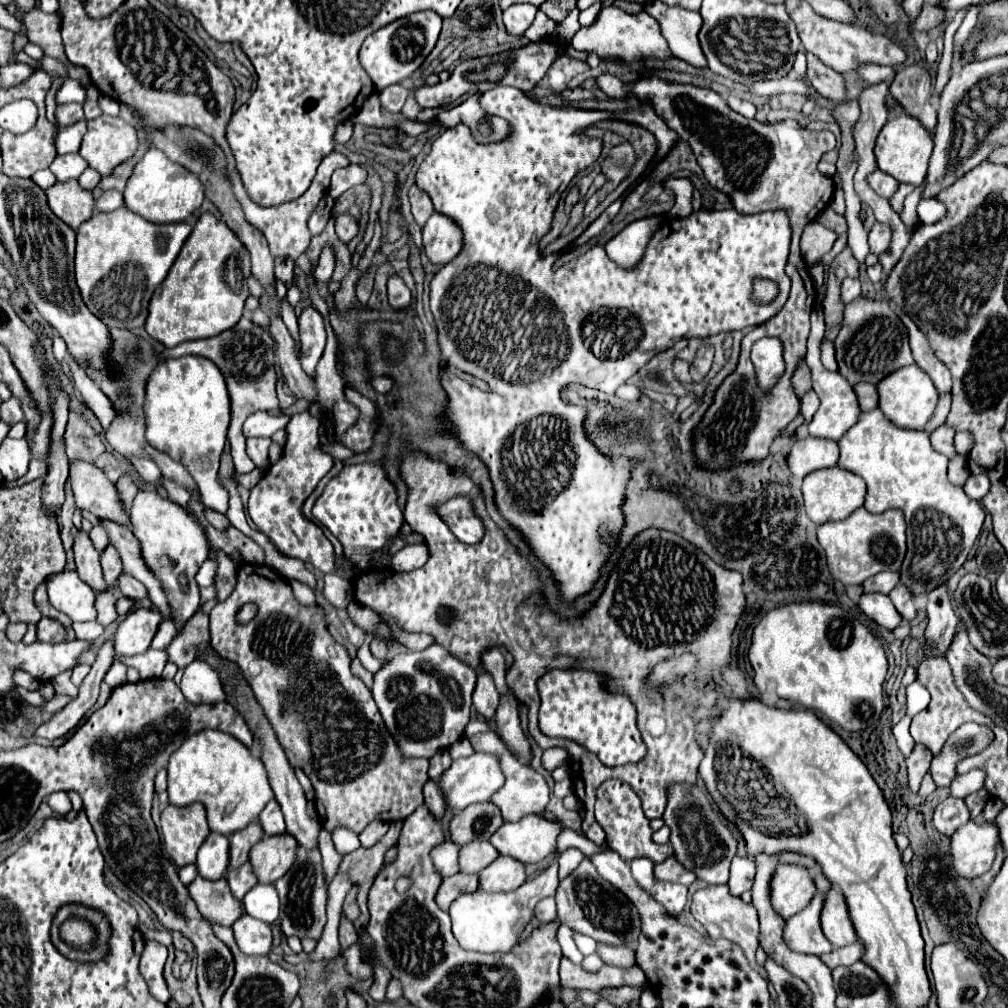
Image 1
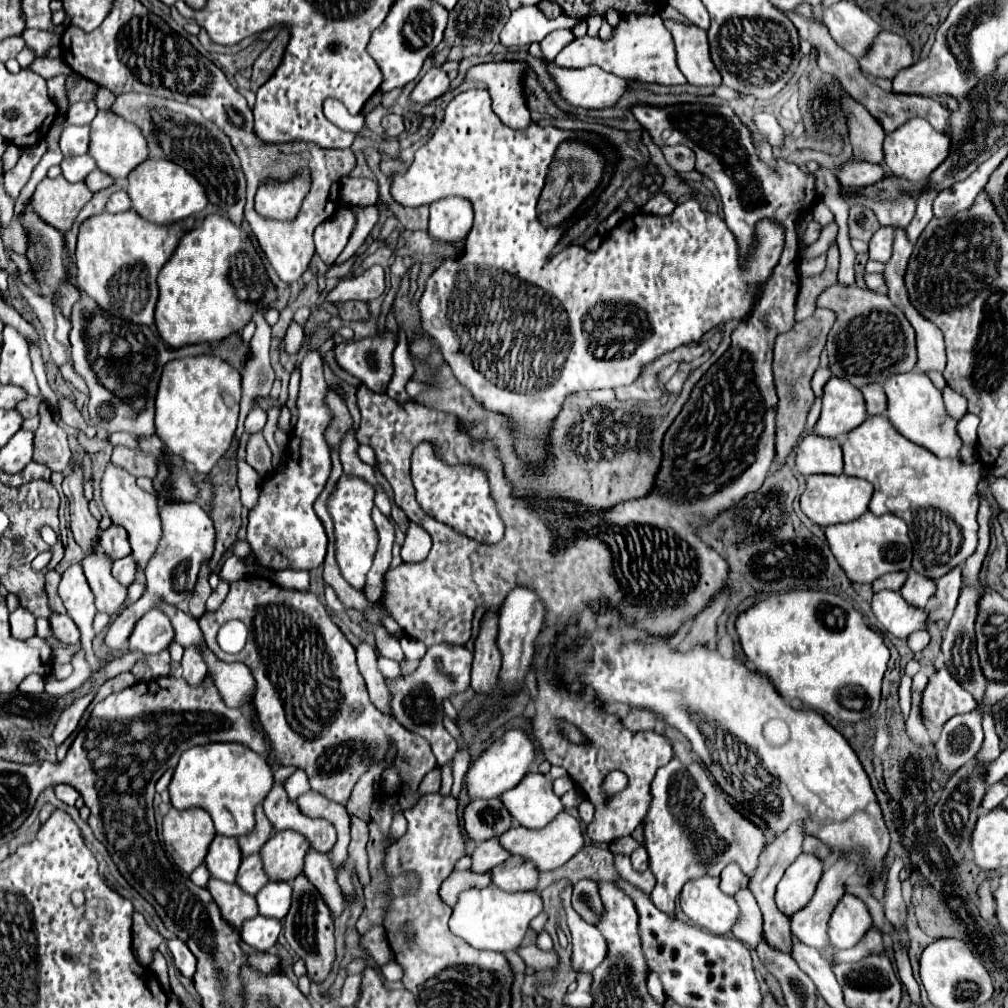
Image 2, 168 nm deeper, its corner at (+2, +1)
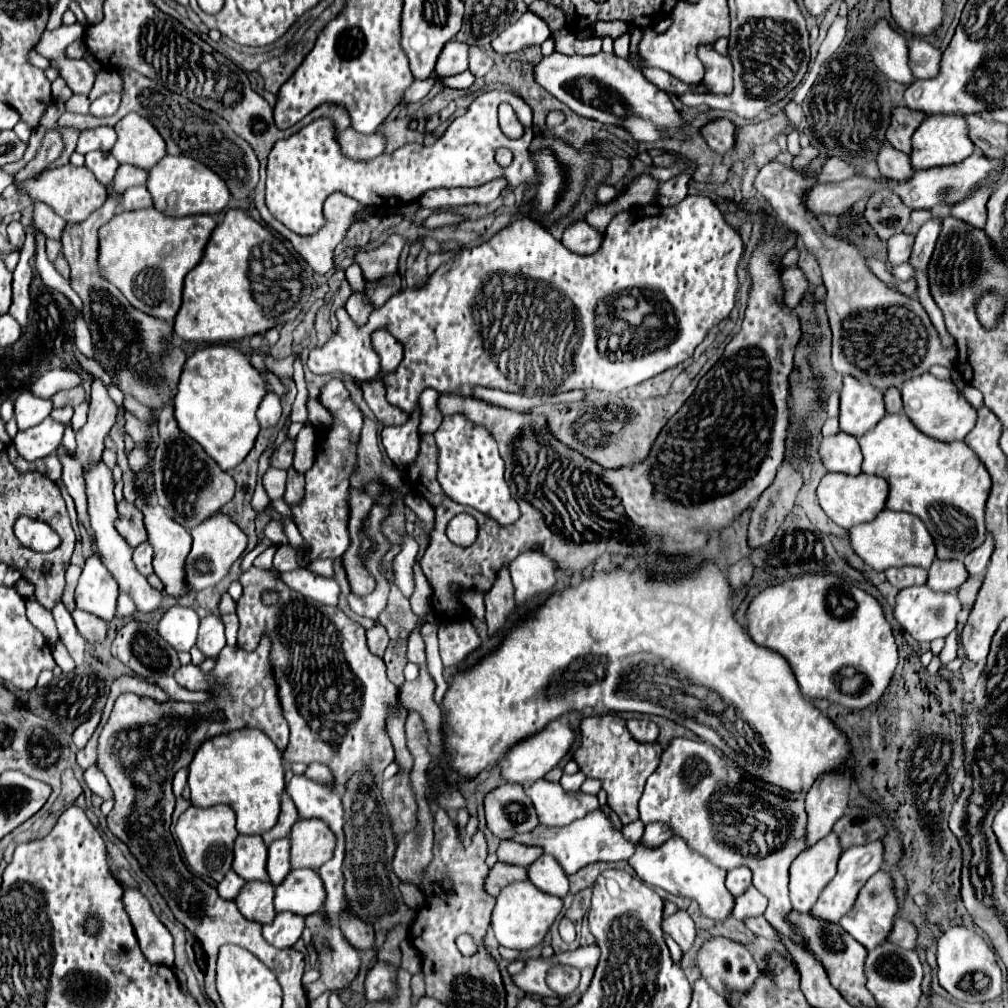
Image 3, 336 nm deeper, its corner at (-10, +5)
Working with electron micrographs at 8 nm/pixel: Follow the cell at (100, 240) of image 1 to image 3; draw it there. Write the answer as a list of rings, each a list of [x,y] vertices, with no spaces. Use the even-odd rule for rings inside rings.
[[[154,207],[120,211],[100,231],[102,275],[122,291],[132,307],[172,323],[182,305],[184,277],[200,263],[214,227],[212,215],[168,217]]]

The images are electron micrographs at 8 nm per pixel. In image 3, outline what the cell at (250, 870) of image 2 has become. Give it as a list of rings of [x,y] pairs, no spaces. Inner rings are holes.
[[[290,839],[272,841],[268,847],[268,875],[272,885],[282,883],[282,879],[290,873]]]

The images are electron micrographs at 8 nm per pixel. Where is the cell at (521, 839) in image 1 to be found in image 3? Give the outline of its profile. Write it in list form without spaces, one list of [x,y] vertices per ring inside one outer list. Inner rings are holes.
[[[602,809],[592,811],[584,819],[578,819],[574,823],[566,825],[566,827],[538,825],[534,831],[530,831],[526,835],[514,835],[514,841],[524,845],[540,845],[540,847],[544,847],[546,853],[554,855],[558,859],[558,863],[564,867],[564,871],[568,875],[574,875],[576,871],[580,871],[582,867],[586,867],[590,863],[624,861],[634,853],[634,843],[624,839],[622,831],[614,827],[610,817]]]

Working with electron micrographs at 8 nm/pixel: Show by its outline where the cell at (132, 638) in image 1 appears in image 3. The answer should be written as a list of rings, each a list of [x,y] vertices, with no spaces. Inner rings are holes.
[[[174,605],[170,607],[162,621],[158,623],[158,633],[166,643],[170,643],[176,651],[190,651],[196,645],[200,617],[194,609]]]

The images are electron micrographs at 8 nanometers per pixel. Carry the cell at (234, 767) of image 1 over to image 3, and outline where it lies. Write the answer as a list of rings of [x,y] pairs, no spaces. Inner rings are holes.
[[[240,729],[224,739],[222,739],[222,735],[216,735],[212,739],[206,739],[200,745],[200,749],[196,751],[196,755],[188,767],[188,785],[192,791],[192,799],[190,799],[192,805],[206,809],[206,807],[212,807],[218,803],[226,803],[236,811],[236,817],[238,817],[236,829],[242,835],[262,835],[264,831],[268,831],[276,825],[278,813],[280,813],[280,795],[284,791],[282,753],[258,729]]]

